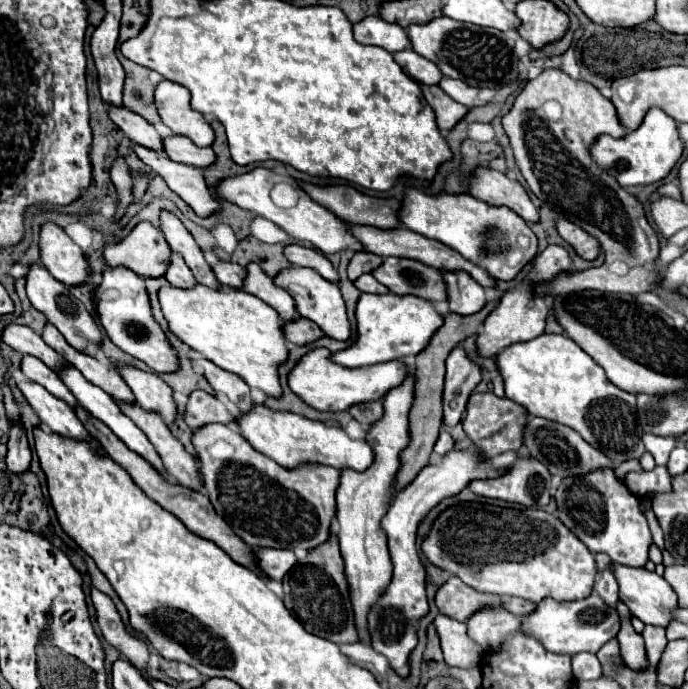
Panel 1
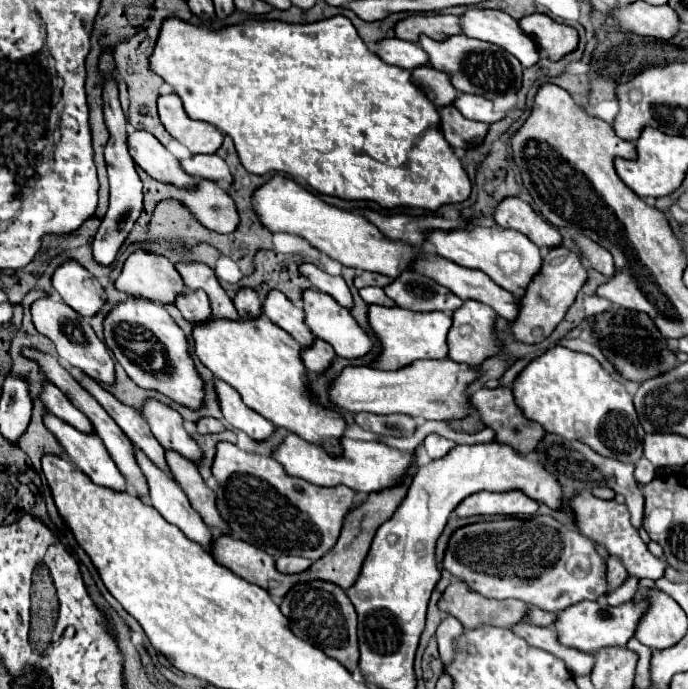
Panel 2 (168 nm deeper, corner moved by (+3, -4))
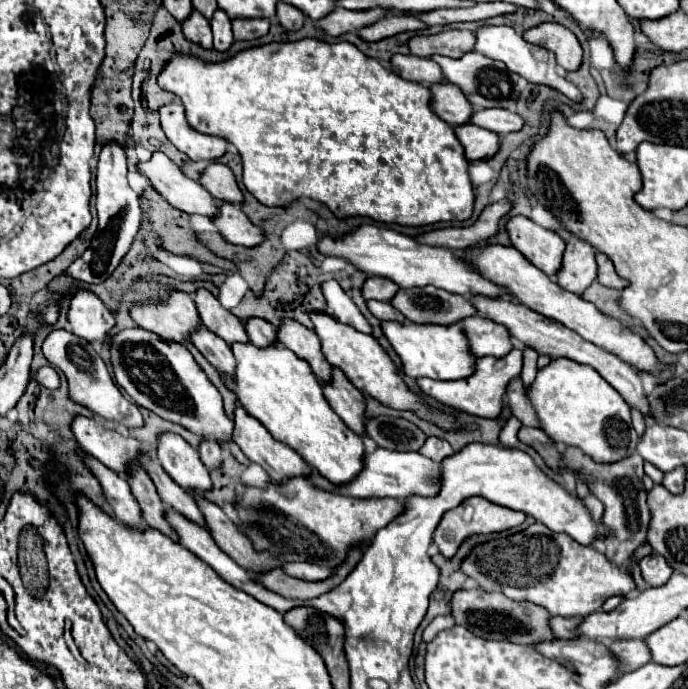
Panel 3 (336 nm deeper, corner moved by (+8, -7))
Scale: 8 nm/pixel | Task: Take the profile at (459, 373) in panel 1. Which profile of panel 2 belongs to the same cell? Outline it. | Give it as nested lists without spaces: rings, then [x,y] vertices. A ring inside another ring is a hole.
[[[467,299],[463,303],[463,307],[453,313],[453,327],[447,337],[451,361],[457,361],[457,363],[461,361],[461,363],[479,367],[485,359],[499,355],[501,343],[497,341],[497,335],[495,335],[495,319],[497,319],[497,315],[495,315],[495,311],[491,311],[491,307]]]

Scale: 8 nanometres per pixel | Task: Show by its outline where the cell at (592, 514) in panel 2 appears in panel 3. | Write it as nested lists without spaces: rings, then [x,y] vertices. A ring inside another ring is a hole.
[[[662,556],[660,558],[642,558],[640,572],[648,586],[662,586],[672,576],[672,570]]]

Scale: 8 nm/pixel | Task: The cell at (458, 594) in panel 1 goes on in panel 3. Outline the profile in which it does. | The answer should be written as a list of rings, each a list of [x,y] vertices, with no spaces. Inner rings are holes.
[[[480,588],[474,590],[456,590],[450,600],[452,616],[456,624],[466,626],[476,636],[488,638],[488,640],[508,640],[514,644],[536,644],[542,640],[552,640],[552,632],[548,626],[550,614],[536,604],[530,602],[514,602],[508,600],[502,592],[484,592]]]

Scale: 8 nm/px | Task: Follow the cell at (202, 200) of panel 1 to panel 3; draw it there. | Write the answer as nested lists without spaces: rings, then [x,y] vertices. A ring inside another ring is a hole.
[[[218,202],[218,214],[212,218],[214,226],[232,244],[242,244],[242,246],[256,246],[262,242],[262,232],[258,226],[254,226],[248,216],[230,202]]]

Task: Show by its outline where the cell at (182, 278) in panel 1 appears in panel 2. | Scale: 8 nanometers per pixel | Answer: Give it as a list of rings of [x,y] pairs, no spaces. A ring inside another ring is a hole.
[[[187,291],[183,297],[179,297],[177,309],[191,325],[195,325],[199,321],[203,323],[209,317],[213,317],[211,307],[209,307],[209,299],[203,291]]]

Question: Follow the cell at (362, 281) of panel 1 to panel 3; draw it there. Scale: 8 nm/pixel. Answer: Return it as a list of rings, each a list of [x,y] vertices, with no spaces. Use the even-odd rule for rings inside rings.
[[[368,300],[366,302],[368,310],[378,318],[378,320],[398,320],[402,322],[402,314],[398,310],[394,310],[394,306],[390,302],[380,302],[380,300]]]

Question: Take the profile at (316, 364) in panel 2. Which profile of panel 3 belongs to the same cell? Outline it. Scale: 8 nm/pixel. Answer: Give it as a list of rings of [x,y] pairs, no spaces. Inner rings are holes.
[[[332,366],[332,380],[322,382],[322,388],[326,400],[330,402],[334,412],[346,422],[346,426],[356,434],[364,434],[364,400],[360,390],[352,386],[346,374],[342,374],[340,368]]]

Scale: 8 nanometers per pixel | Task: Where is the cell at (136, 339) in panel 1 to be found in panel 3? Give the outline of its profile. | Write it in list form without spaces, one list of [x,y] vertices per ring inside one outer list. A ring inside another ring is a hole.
[[[124,328],[110,338],[110,362],[116,382],[138,406],[148,408],[160,418],[176,422],[202,438],[230,438],[232,422],[224,414],[220,392],[180,342],[166,342],[166,338],[158,338],[158,334],[142,328]]]

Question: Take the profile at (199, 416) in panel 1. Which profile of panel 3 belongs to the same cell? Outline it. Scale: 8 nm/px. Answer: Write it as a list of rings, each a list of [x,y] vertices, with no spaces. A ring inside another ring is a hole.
[[[204,438],[204,440],[200,442],[200,446],[198,446],[198,452],[200,452],[202,462],[204,462],[208,468],[220,466],[222,450],[220,450],[220,444],[218,444],[214,438]]]

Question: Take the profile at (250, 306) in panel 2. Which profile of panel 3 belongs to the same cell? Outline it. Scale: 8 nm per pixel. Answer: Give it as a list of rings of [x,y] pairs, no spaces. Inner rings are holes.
[[[246,318],[244,328],[248,332],[250,342],[254,342],[258,346],[268,346],[268,344],[276,342],[276,328],[262,318]]]

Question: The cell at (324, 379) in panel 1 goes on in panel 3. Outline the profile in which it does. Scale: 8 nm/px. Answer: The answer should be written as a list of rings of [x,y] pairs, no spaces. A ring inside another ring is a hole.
[[[512,350],[510,354],[506,354],[504,358],[476,358],[474,362],[474,374],[470,374],[468,378],[460,378],[460,380],[448,380],[448,382],[440,382],[440,380],[432,380],[432,378],[418,378],[416,384],[420,386],[420,390],[434,398],[436,402],[456,408],[460,412],[472,414],[472,416],[480,416],[480,418],[498,418],[500,410],[502,410],[502,402],[504,402],[504,392],[506,392],[506,384],[520,376],[522,370],[522,352],[520,350]]]

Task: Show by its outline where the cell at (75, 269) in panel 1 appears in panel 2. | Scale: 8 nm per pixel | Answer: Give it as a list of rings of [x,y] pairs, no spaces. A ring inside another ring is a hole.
[[[65,261],[55,271],[53,287],[63,301],[83,317],[93,317],[103,309],[105,291],[101,283],[75,261]]]

